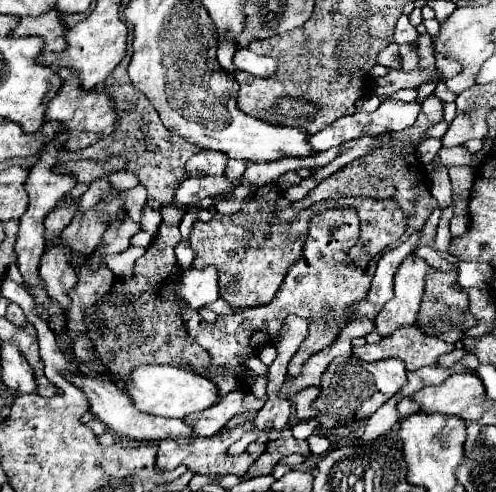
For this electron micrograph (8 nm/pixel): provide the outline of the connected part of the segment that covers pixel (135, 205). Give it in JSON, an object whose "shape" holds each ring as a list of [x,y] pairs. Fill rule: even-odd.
{"shape":[[[136,186],[132,190],[126,190],[126,206],[128,206],[128,216],[134,222],[140,222],[142,218],[142,208],[146,204],[146,190],[142,186]]]}

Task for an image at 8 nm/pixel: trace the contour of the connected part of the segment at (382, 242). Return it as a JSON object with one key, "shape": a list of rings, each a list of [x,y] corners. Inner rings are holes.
{"shape":[[[354,198],[352,206],[356,206],[362,224],[362,236],[354,246],[354,264],[366,268],[376,254],[406,232],[404,212],[396,200],[380,198]]]}

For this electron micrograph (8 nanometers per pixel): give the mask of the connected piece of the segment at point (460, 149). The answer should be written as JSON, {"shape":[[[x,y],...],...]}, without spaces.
{"shape":[[[464,146],[442,148],[442,150],[440,150],[440,164],[444,164],[446,168],[450,168],[450,166],[474,164],[474,154],[468,152],[468,148],[464,148]]]}

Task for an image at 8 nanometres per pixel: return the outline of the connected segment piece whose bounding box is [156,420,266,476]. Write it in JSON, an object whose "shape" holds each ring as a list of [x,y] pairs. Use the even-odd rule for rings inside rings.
{"shape":[[[246,420],[246,422],[240,422],[240,426],[236,426],[234,430],[220,430],[218,434],[214,436],[208,436],[208,438],[192,438],[190,444],[178,444],[174,438],[166,438],[164,442],[160,442],[160,448],[158,448],[158,456],[156,456],[156,466],[160,470],[174,470],[176,466],[184,464],[186,468],[198,472],[198,474],[216,474],[216,472],[226,472],[226,474],[234,474],[234,476],[244,476],[246,470],[254,464],[254,460],[266,450],[266,442],[262,440],[256,440],[252,442],[242,454],[238,456],[232,456],[228,454],[228,448],[232,442],[236,442],[242,432],[250,432],[250,430],[256,430],[256,426],[252,426],[252,420]]]}

